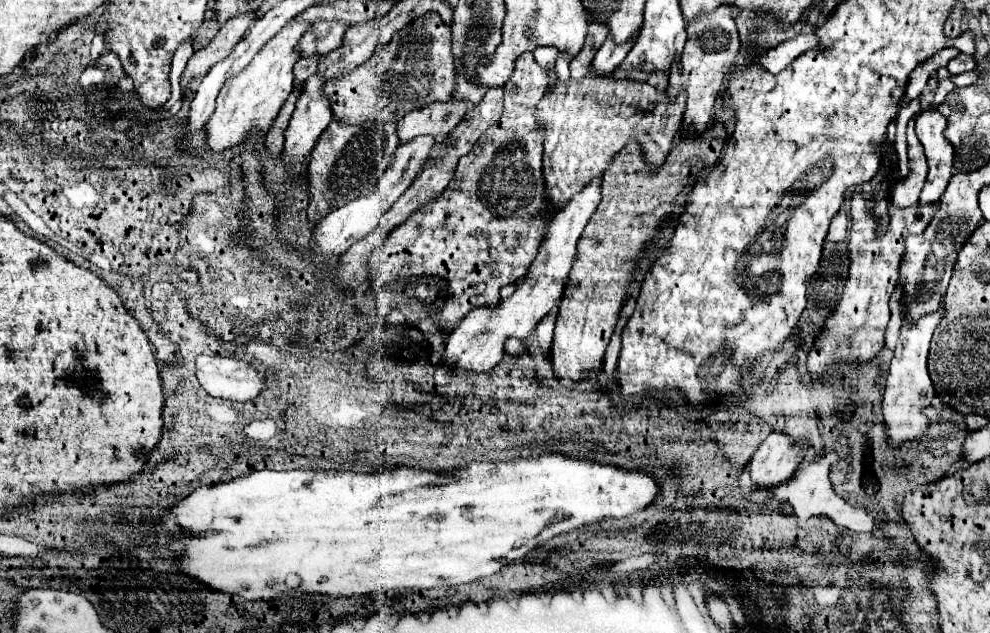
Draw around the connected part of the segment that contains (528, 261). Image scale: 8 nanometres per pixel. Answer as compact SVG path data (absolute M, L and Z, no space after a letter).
M533 52L521 54L515 62L511 78L503 86L505 110L499 122L489 126L489 130L477 140L475 148L459 158L455 178L453 182L449 182L443 194L431 200L421 210L417 210L401 226L397 226L377 250L379 262L369 264L375 292L379 292L383 286L399 278L409 280L415 276L433 276L447 280L445 302L435 318L435 328L439 332L447 334L453 328L457 328L459 320L465 318L477 306L497 306L501 300L499 290L523 278L537 256L539 244L543 240L541 230L545 228L545 224L541 224L541 220L533 220L531 216L535 212L541 212L541 208L545 210L547 200L541 172L543 132L535 124L535 110L537 102L543 98L545 88L547 88L547 72L535 62Z

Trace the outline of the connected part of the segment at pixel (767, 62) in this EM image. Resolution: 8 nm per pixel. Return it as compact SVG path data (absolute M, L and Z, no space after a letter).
M801 32L795 38L779 44L777 48L767 50L765 54L761 54L761 68L765 68L765 72L781 72L783 68L787 68L797 56L801 56L801 52L807 52L809 48L817 48L817 36L813 36L813 32Z

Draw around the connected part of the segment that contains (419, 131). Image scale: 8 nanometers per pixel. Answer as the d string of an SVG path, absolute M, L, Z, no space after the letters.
M445 102L445 104L429 104L417 112L405 114L401 122L397 122L397 136L399 144L411 142L417 136L433 136L445 138L451 130L465 118L467 106L459 102Z

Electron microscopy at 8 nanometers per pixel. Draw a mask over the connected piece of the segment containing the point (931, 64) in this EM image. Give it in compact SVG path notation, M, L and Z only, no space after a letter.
M945 48L945 50L929 56L925 62L921 62L921 64L913 70L913 72L909 74L909 80L907 80L905 88L903 88L903 98L901 98L901 102L911 102L911 100L919 98L919 94L923 92L927 80L929 80L941 66L945 66L945 64L953 58L953 50L955 50L955 48Z

